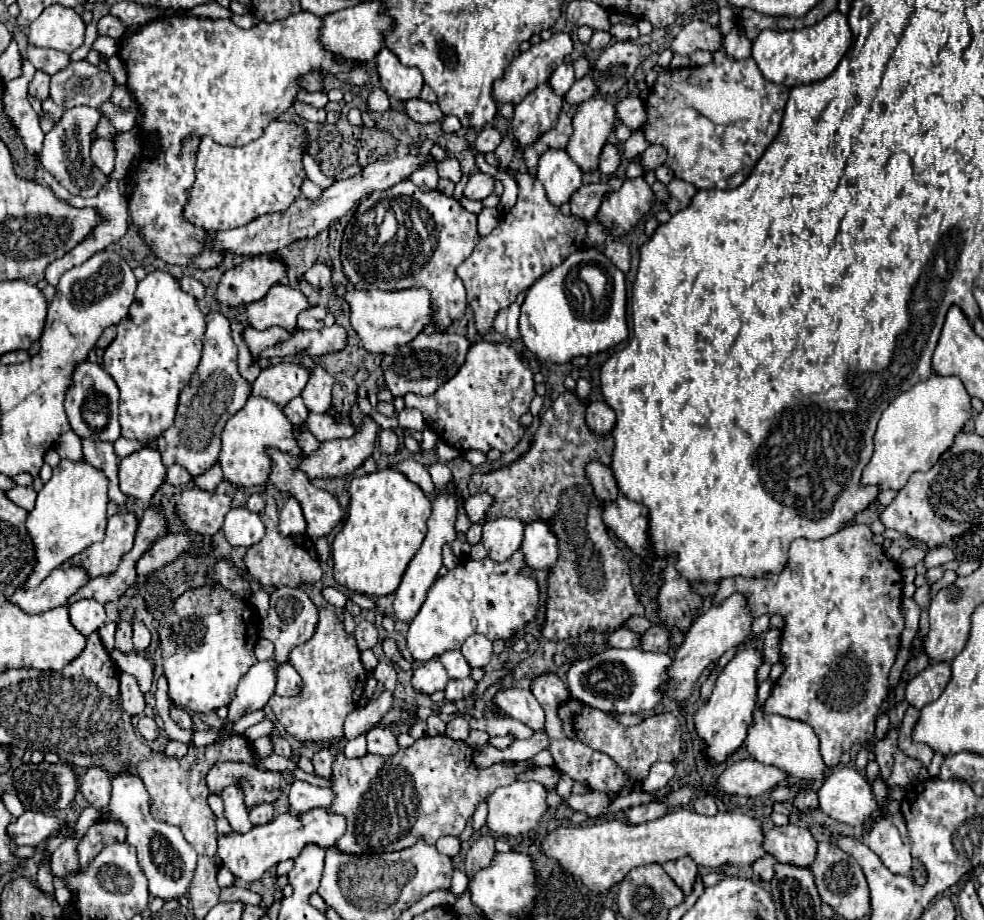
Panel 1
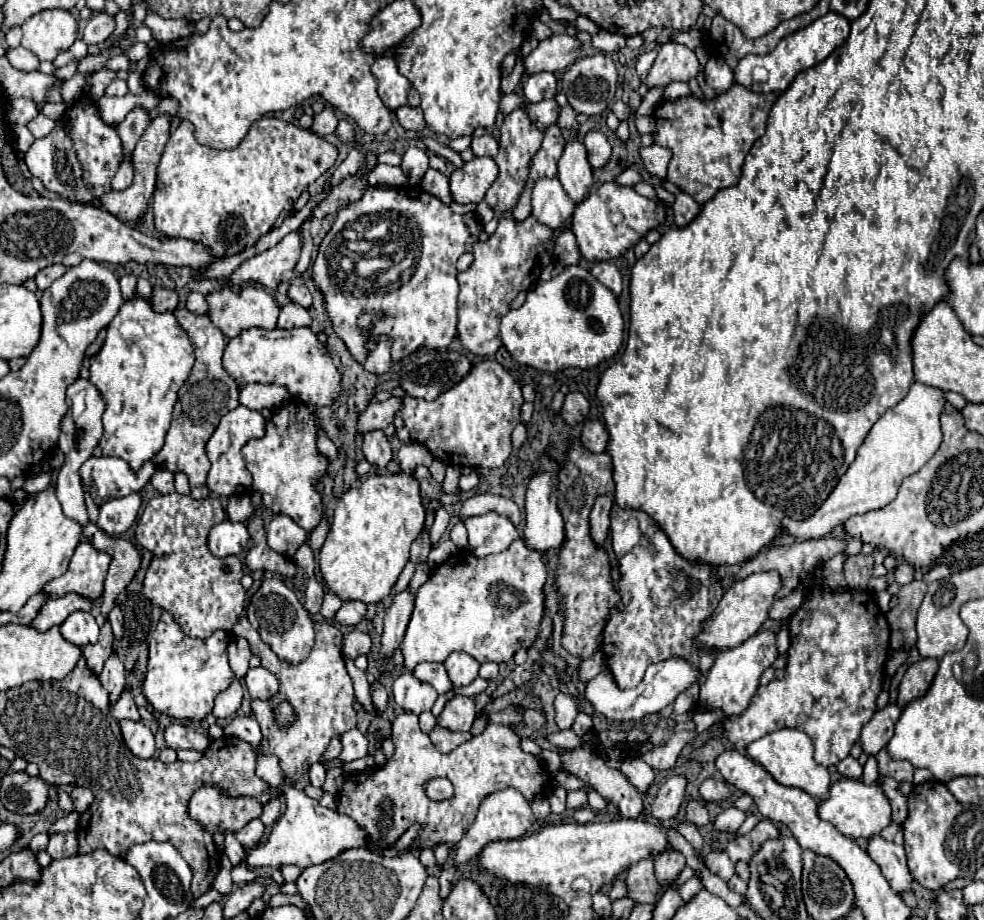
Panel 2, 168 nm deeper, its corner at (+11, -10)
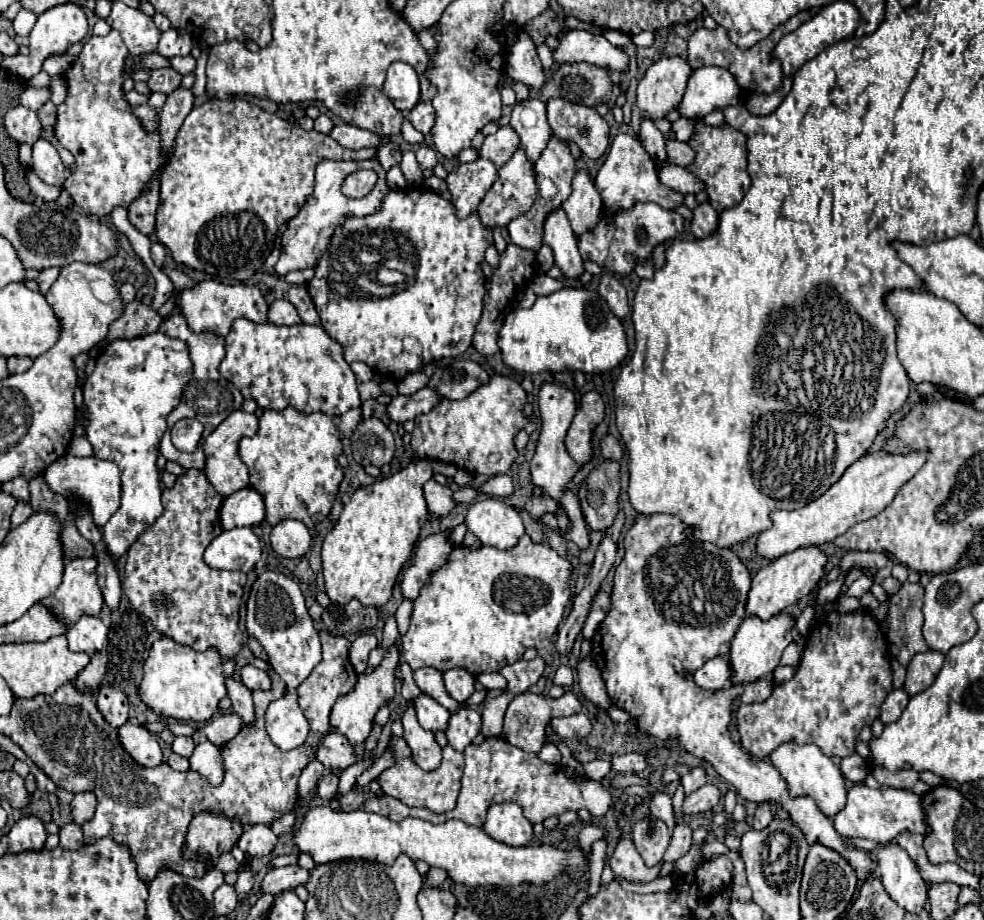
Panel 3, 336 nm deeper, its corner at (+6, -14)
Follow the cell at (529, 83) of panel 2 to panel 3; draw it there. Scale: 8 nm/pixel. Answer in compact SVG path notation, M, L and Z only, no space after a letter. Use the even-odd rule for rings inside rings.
M521 31L521 39L517 43L513 43L507 49L507 75L515 81L525 83L529 89L543 89L547 77L545 77L545 69L535 53L535 43L533 39Z

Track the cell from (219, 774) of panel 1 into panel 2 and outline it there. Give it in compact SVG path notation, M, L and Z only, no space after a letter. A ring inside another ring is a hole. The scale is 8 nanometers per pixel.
M200 787L188 805L188 815L208 833L240 831L248 821L260 817L262 805L252 797L228 797L218 787Z

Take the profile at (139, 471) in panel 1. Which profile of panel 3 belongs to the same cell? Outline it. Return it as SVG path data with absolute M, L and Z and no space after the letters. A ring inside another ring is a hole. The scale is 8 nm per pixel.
M65 455L63 459L57 459L51 467L47 467L45 471L45 481L49 483L49 487L63 495L75 495L79 499L83 499L91 511L93 511L93 519L97 527L103 527L113 513L119 509L119 499L121 499L121 471L115 463L111 461L103 461L97 457L73 457L73 455Z

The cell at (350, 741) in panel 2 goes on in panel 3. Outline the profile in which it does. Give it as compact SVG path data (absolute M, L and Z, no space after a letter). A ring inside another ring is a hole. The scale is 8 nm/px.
M331 731L321 739L321 745L317 749L317 759L329 767L329 769L347 769L349 765L357 763L355 747L349 743L349 739L337 731Z

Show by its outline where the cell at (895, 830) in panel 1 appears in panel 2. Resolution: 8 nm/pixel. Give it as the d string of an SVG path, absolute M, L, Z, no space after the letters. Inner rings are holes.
M876 835L870 839L866 851L878 863L878 867L882 869L882 875L888 879L890 887L898 895L912 891L914 877L910 875L910 869L906 865L906 853L902 845L884 841L880 835Z

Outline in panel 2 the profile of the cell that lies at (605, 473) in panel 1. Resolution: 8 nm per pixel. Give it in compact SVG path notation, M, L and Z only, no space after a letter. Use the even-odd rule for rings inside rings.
M600 495L590 511L590 535L598 547L604 545L608 529L610 529L610 509L612 509L614 497L612 495Z

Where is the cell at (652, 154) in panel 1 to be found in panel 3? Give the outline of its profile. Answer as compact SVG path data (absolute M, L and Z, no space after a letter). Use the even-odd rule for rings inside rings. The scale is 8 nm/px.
M667 137L665 141L667 141L665 143L665 147L667 147L667 163L687 167L693 161L695 153L691 151L691 147L687 143L681 143L681 141L671 139L671 137Z

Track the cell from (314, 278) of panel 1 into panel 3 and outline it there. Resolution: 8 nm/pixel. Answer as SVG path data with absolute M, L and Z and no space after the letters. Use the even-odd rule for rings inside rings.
M293 285L289 291L287 291L287 299L295 305L299 317L305 321L305 323L319 323L319 315L315 311L315 305L309 297L309 291L305 285Z

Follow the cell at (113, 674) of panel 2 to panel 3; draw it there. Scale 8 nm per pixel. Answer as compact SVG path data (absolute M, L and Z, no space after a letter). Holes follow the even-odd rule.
M105 685L99 689L97 707L111 727L121 727L129 717L127 693L115 685Z

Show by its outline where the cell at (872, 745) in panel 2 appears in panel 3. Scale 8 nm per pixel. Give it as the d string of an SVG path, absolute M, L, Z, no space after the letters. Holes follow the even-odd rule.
M903 689L891 691L891 695L885 699L885 703L881 707L881 715L879 715L879 719L883 721L883 725L895 723L901 717L903 709L907 707L907 703L909 703L909 695Z

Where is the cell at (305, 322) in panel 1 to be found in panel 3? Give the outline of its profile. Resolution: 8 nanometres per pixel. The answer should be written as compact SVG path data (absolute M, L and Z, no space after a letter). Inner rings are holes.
M279 299L269 307L269 321L275 325L291 327L291 325L299 325L301 317L299 317L297 309L287 299Z

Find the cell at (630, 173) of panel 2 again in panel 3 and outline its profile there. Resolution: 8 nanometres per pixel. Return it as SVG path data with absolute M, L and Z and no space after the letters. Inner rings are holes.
M669 163L659 169L659 181L677 193L699 193L703 189L703 183L699 183L699 179L695 179L695 175L691 175L685 167Z

